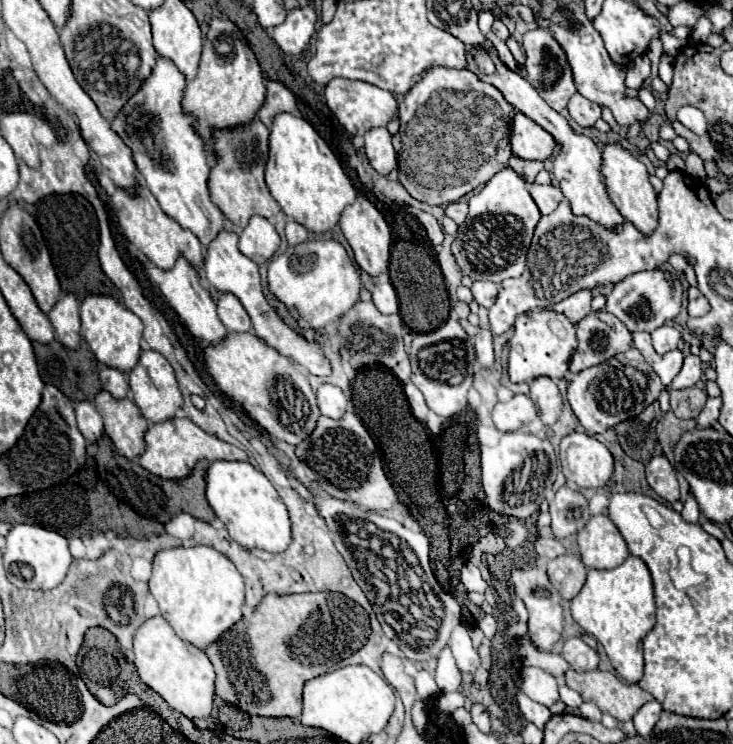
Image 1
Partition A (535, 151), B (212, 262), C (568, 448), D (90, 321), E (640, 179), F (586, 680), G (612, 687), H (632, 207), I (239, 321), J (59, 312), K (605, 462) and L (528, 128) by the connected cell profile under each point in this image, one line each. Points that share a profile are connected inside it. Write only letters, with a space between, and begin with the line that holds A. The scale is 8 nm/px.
A L
B
C K
D
E H
F G
I
J

